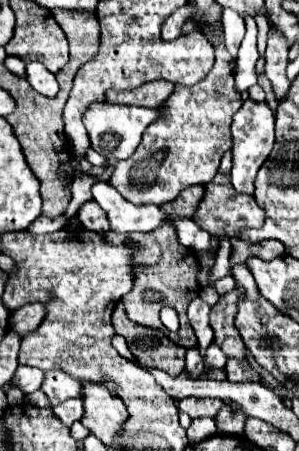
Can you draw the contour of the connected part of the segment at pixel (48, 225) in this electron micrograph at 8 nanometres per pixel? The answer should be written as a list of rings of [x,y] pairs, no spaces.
[[[40,217],[38,221],[34,221],[28,229],[32,233],[50,233],[50,231],[58,231],[62,229],[64,225],[68,223],[68,217],[56,217],[56,219],[50,219],[50,217]]]

